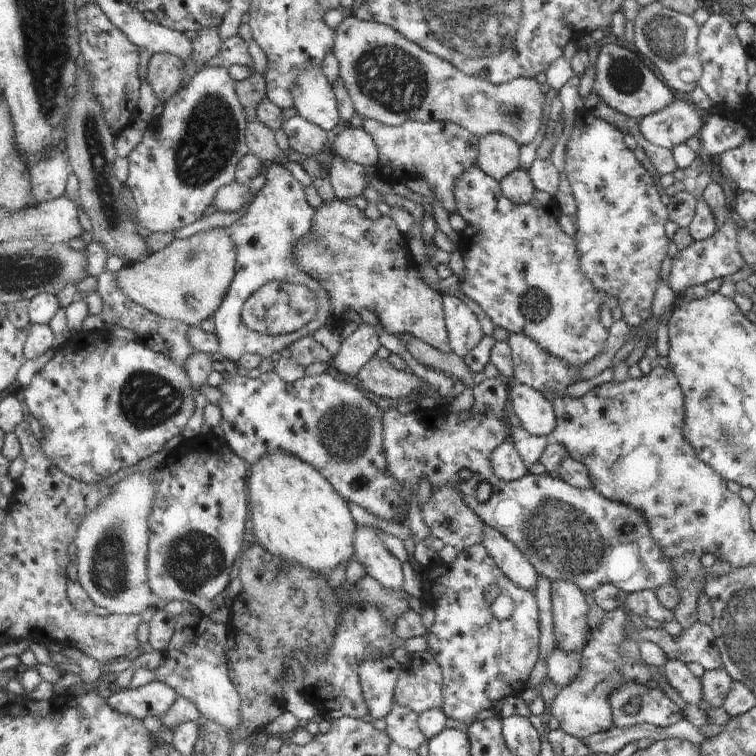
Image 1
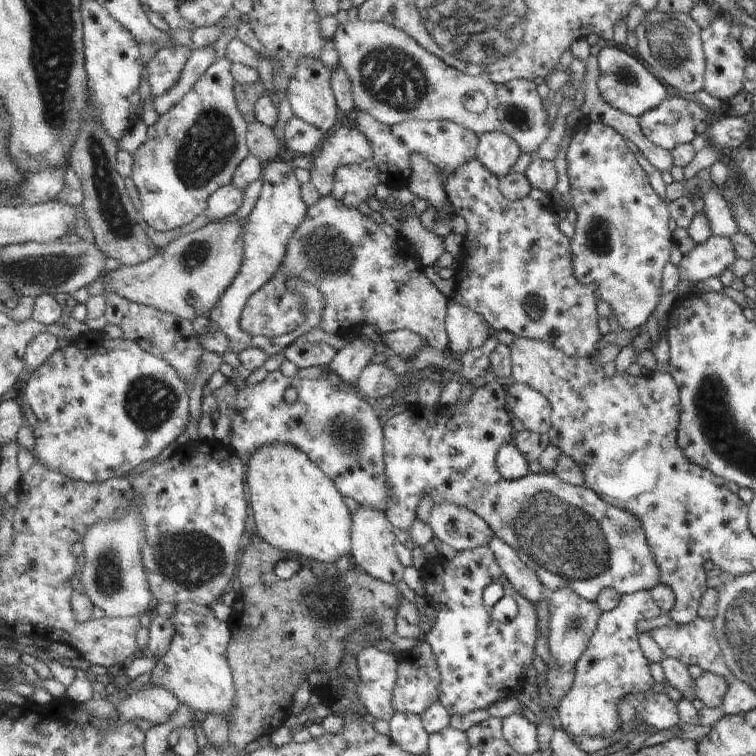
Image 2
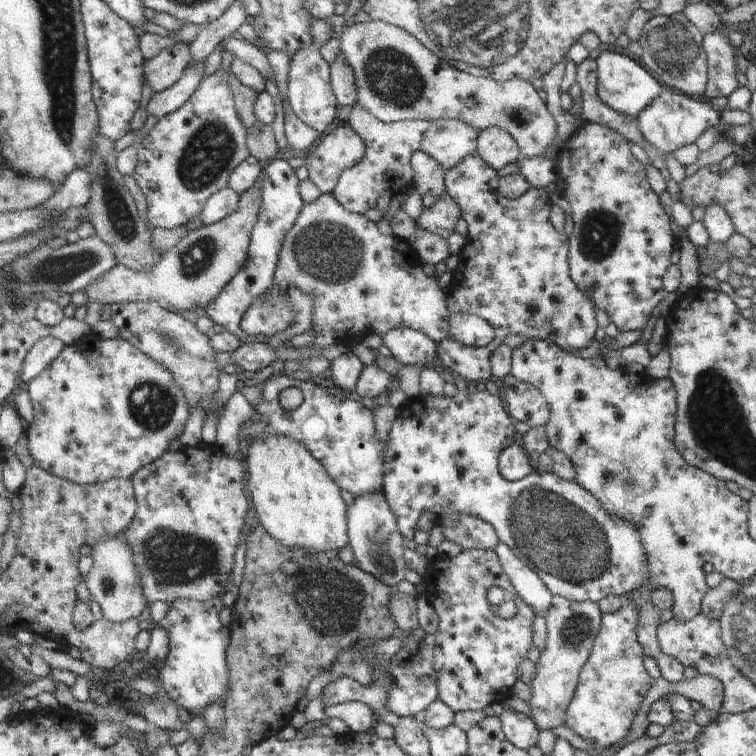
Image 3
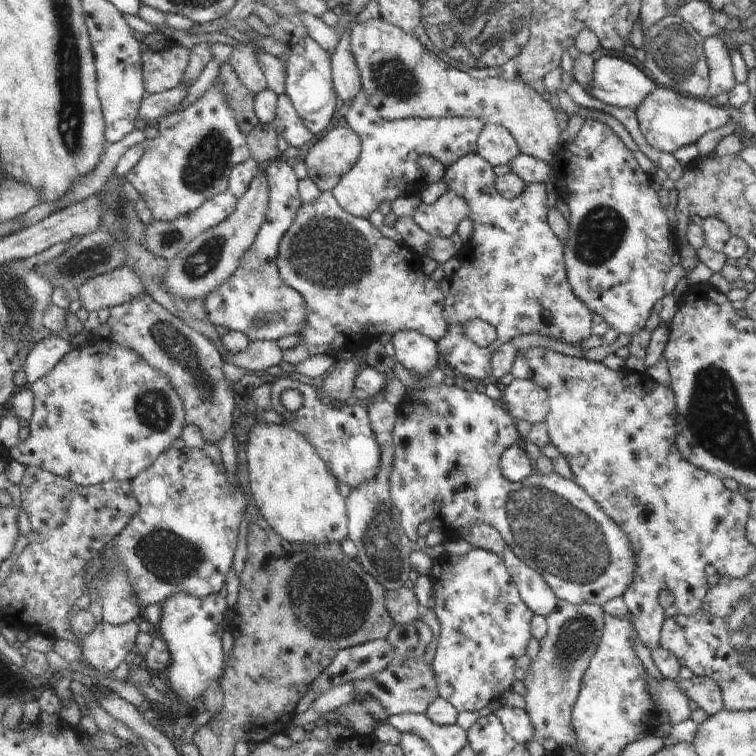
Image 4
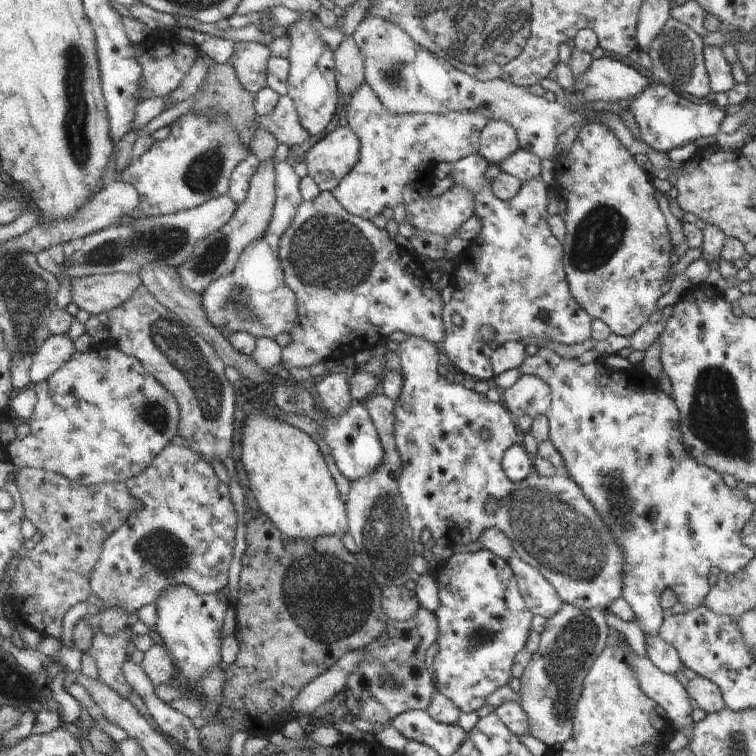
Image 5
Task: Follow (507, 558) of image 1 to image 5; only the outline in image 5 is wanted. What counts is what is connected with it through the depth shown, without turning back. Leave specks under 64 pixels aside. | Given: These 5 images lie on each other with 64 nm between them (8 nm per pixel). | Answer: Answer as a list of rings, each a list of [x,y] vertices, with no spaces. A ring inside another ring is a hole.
[[[519,555],[508,558],[509,566],[517,574],[521,594],[533,614],[549,620],[553,614],[557,614],[564,605],[563,600],[557,594],[556,589],[544,578],[544,575],[525,562]]]

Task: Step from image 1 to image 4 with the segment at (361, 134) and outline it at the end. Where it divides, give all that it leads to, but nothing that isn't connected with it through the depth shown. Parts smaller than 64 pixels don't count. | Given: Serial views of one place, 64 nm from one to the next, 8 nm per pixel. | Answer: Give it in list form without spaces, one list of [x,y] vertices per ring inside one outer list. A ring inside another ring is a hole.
[[[335,127],[325,137],[320,136],[309,146],[306,154],[307,176],[324,191],[332,191],[340,181],[359,162],[363,152],[363,142],[350,127]]]

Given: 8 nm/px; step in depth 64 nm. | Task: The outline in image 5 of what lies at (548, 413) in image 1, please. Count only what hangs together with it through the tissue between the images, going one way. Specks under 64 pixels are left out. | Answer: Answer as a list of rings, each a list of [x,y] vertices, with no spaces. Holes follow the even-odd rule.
[[[523,375],[515,386],[504,390],[502,402],[515,419],[528,416],[534,421],[550,406],[550,388],[537,376]]]

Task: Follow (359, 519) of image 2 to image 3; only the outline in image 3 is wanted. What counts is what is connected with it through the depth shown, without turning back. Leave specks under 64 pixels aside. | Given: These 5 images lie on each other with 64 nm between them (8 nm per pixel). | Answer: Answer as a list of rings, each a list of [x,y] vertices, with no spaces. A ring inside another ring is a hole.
[[[384,490],[369,496],[354,496],[349,510],[350,546],[354,553],[354,562],[365,572],[380,579],[387,586],[396,588],[399,582],[405,580],[405,572],[409,570],[405,562],[404,536],[399,530],[397,518],[385,496]]]

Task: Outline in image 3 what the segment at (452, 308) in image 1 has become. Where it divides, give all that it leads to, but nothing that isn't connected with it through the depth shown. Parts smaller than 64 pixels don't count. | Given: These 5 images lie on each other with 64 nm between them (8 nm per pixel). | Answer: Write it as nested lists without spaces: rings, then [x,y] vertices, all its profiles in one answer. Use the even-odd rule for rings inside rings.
[[[452,311],[449,319],[450,334],[465,346],[483,348],[491,344],[496,336],[496,330],[484,318],[476,314]]]

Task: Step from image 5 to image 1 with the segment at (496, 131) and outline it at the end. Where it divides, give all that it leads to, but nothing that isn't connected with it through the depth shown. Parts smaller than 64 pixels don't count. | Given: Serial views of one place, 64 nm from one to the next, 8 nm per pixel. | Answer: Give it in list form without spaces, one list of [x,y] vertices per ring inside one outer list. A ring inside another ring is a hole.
[[[488,134],[480,137],[477,166],[501,182],[521,164],[521,146],[509,135]]]

